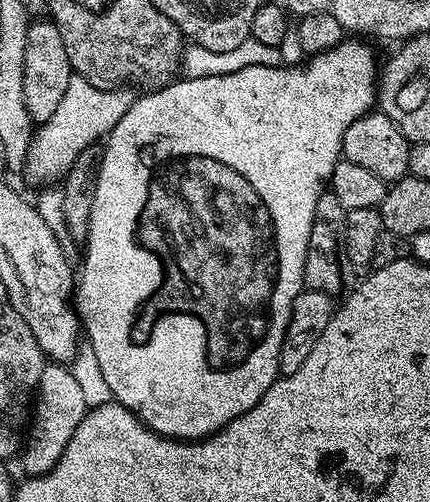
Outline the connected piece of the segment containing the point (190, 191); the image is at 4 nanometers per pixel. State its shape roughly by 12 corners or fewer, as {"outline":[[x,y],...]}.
{"outline":[[370,43],[179,78],[103,144],[73,304],[205,440],[279,379]]}

